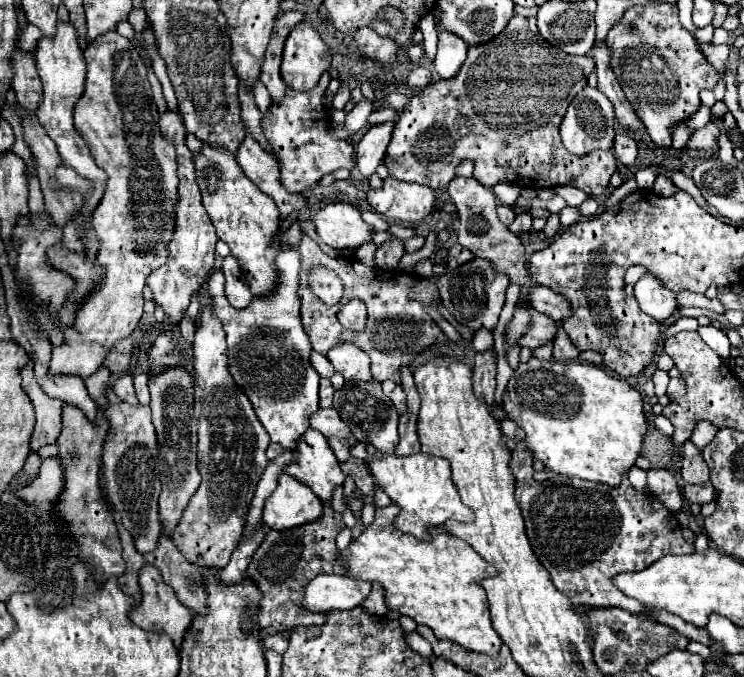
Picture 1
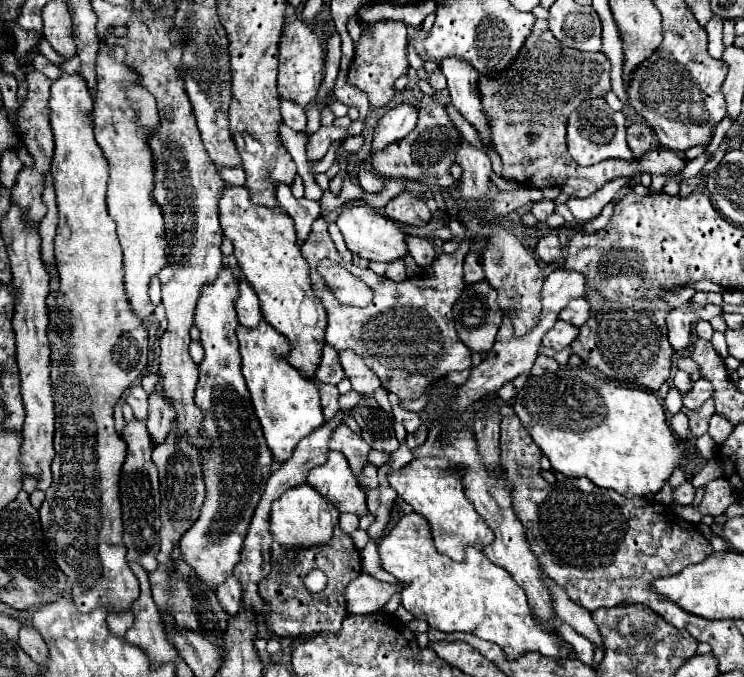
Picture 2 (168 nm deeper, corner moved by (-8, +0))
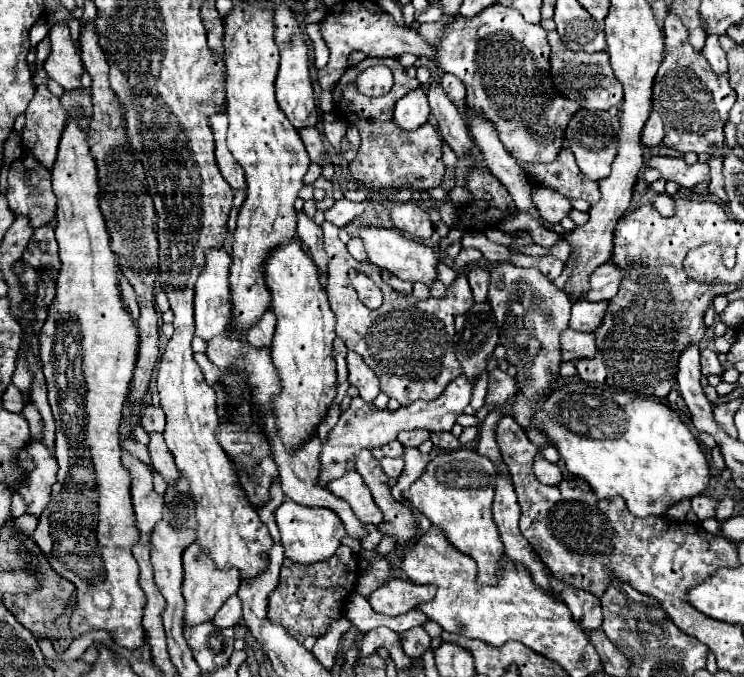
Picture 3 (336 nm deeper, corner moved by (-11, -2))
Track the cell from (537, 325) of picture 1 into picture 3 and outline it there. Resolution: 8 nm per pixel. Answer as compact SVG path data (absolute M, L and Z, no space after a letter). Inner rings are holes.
M565 329L561 333L561 357L563 357L563 361L575 361L579 357L593 357L593 353L595 353L593 333L579 333L573 329Z

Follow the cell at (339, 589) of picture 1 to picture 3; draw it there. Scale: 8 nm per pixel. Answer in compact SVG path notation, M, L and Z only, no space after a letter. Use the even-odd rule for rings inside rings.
M391 579L367 595L369 605L383 615L401 615L435 595L433 585L415 585L405 579Z

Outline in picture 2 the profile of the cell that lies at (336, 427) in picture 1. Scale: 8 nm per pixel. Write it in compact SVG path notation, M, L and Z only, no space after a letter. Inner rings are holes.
M340 425L334 433L332 433L332 439L330 439L330 449L334 451L340 451L350 467L352 467L352 473L356 477L360 477L364 465L368 463L368 453L370 453L370 445L356 433L352 433L348 429L348 425Z

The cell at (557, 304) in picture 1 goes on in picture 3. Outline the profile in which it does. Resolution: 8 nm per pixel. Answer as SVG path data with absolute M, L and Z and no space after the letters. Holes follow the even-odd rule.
M575 301L573 309L571 309L571 321L569 327L575 331L593 331L599 321L603 321L603 313L605 313L607 303L599 301L599 303L589 303L589 301Z

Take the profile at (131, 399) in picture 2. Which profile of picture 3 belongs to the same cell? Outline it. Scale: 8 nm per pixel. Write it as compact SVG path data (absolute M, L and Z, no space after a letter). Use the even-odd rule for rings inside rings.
M141 403L139 405L139 423L147 433L163 433L165 429L165 413L161 407L149 405L149 403Z

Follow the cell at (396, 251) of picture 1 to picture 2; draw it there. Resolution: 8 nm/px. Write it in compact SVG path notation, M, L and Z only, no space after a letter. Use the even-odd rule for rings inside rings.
M392 261L392 263L368 263L368 269L374 271L380 277L388 277L392 281L404 281L406 271L404 271L404 261Z

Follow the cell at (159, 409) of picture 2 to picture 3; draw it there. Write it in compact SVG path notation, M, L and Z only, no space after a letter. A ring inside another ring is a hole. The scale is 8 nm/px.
M151 433L149 437L151 437L149 455L151 455L151 463L153 463L155 471L157 471L167 483L175 481L177 475L179 475L179 471L177 471L177 467L175 467L175 461L173 461L173 457L171 457L171 451L169 451L167 445L165 445L163 435L161 435L161 433Z

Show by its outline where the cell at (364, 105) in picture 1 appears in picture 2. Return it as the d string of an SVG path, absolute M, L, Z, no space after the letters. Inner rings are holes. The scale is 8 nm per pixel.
M330 125L330 127L320 127L316 133L312 133L312 135L308 137L308 145L306 145L308 161L320 161L320 159L326 155L328 147L330 147L334 141L342 139L344 135L346 135L346 129L338 129L338 127L334 127L334 125Z

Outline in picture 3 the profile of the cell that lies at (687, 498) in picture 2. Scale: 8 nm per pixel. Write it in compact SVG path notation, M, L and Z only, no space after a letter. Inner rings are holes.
M705 493L695 495L695 497L691 499L691 507L693 507L695 515L697 515L701 521L707 519L707 517L715 517L715 505L717 505L717 499L711 497L711 495L705 495Z

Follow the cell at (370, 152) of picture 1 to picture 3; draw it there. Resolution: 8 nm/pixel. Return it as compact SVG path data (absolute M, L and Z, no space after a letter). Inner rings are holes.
M415 89L397 101L393 123L405 131L415 131L423 123L427 123L429 117L431 117L431 109L427 103L427 95L421 89Z

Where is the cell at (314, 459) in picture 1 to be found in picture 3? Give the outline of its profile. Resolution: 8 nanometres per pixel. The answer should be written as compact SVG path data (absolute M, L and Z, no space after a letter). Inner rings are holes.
M351 469L349 473L345 473L345 475L339 477L339 479L333 479L333 481L327 485L327 489L329 489L331 493L335 493L339 499L345 499L345 501L351 505L353 513L357 515L357 519L359 519L361 523L379 525L379 523L383 521L383 513L381 513L379 507L375 505L371 493L369 493L369 489L367 489L367 485L363 483L361 475L359 475L355 469Z

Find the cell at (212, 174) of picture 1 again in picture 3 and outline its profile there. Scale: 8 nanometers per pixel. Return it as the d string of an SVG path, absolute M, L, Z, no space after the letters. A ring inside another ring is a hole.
M295 237L269 253L263 263L263 277L271 293L271 311L277 315L271 357L283 377L283 395L275 401L275 413L279 413L283 441L295 445L295 441L303 441L303 437L315 433L337 393L337 373L331 355L335 313L329 307L325 289L321 289L317 265Z

